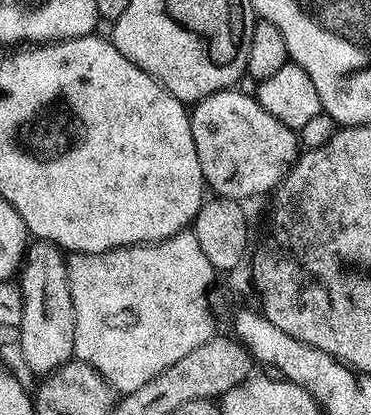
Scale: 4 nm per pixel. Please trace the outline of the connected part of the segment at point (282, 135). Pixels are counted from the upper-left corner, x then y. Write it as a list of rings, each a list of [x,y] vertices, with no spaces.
[[[239,90],[220,91],[192,104],[189,124],[205,186],[222,199],[246,201],[256,195],[268,196],[297,162],[298,132],[271,117],[254,96]]]

